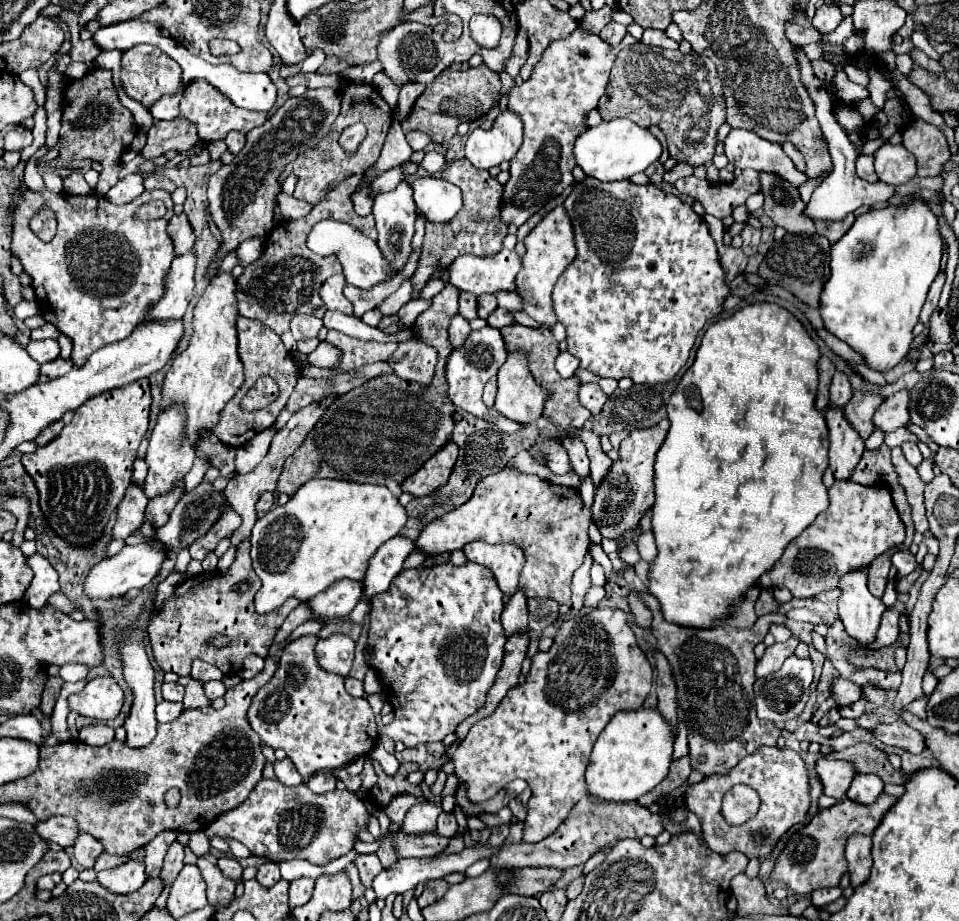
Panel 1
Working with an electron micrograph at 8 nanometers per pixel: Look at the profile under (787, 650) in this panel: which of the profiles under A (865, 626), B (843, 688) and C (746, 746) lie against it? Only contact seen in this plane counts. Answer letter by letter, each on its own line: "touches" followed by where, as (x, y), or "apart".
A: apart
B: apart
C: touches (755, 667)

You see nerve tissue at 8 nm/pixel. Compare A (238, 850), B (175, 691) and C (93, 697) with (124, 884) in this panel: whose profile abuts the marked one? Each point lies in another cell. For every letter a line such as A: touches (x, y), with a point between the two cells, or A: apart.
A: apart
B: apart
C: apart

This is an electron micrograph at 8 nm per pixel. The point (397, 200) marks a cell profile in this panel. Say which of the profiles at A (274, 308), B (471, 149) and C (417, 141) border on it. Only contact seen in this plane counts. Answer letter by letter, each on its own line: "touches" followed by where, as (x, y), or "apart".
A: touches (375, 226)
B: apart
C: apart

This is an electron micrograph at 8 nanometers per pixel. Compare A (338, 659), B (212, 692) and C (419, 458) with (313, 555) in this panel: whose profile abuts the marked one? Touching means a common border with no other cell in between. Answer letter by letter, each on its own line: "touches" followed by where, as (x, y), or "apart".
A: apart
B: apart
C: touches (361, 482)

